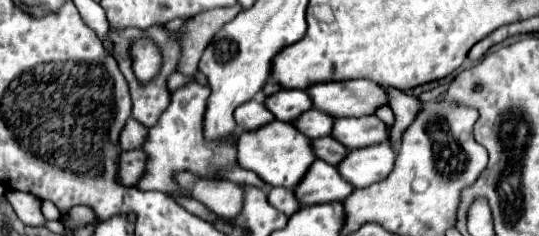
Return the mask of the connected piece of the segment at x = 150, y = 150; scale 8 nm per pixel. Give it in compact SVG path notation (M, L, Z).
M190 81L170 95L170 105L166 111L158 117L158 123L148 127L146 141L142 145L142 151L146 153L146 169L138 183L134 185L140 191L162 191L162 193L182 193L172 183L172 171L180 171L180 167L188 167L190 171L200 171L204 177L212 177L218 167L236 163L236 135L230 135L230 139L224 139L220 147L208 147L204 143L204 135L200 131L200 123L204 119L204 107L206 99L210 95L210 87L200 85L196 81Z

